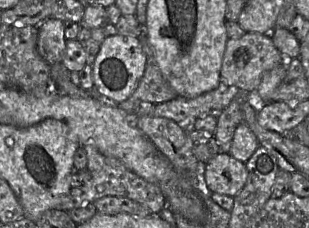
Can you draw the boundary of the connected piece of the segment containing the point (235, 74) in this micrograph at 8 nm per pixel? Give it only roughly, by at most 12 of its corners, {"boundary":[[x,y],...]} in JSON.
{"boundary":[[270,33],[228,39],[221,81],[256,92],[285,61]]}

